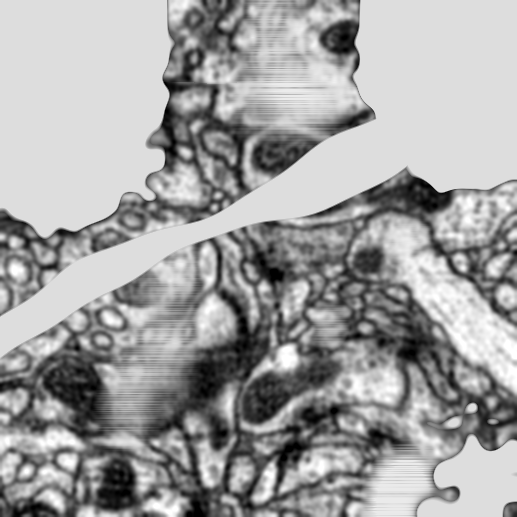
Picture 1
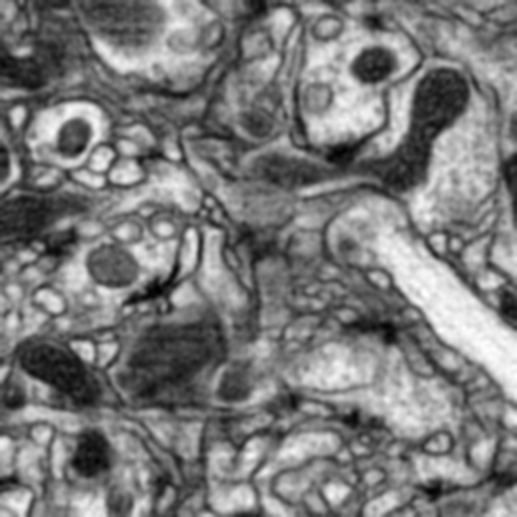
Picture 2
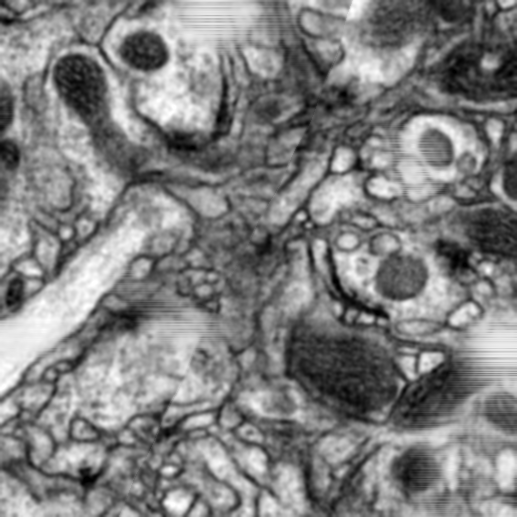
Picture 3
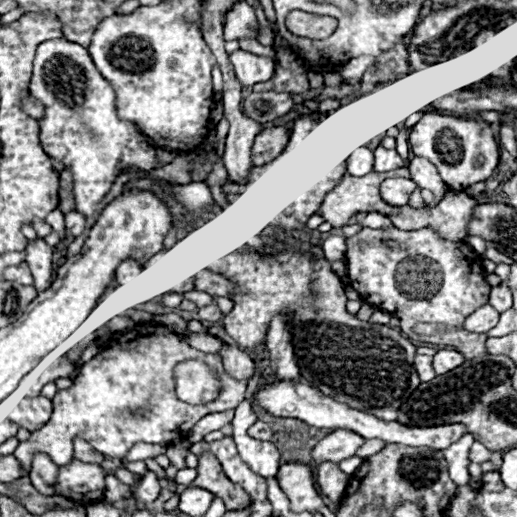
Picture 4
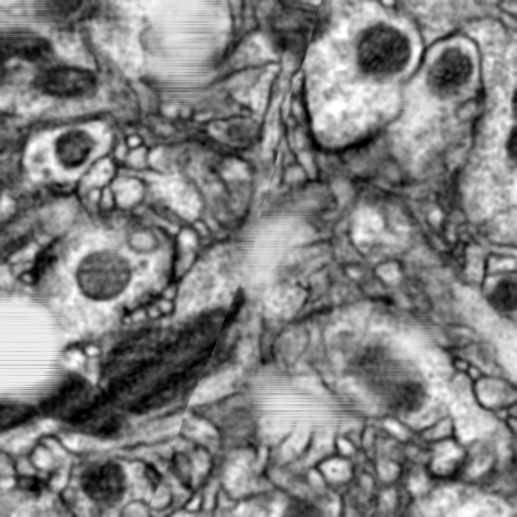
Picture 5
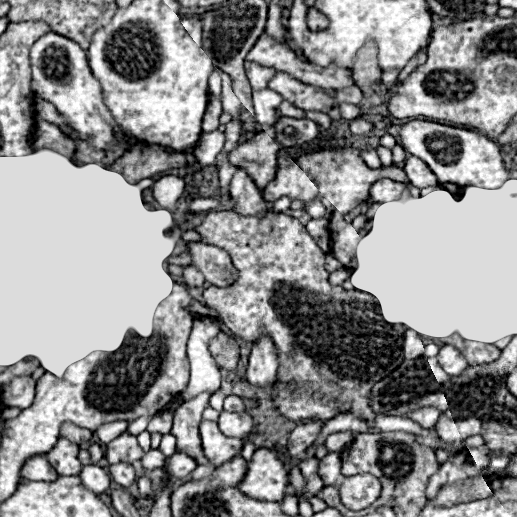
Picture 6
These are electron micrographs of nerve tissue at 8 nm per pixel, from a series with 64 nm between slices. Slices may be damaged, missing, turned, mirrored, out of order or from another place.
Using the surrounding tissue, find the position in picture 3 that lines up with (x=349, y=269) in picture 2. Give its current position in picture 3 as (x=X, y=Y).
(x=172, y=256)

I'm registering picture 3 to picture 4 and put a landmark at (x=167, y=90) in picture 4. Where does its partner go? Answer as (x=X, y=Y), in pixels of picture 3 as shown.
(x=178, y=85)

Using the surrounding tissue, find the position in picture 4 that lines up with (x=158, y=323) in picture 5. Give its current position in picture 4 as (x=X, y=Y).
(x=362, y=321)

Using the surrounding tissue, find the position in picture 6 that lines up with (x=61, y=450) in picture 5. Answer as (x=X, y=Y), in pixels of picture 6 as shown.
(x=440, y=422)

